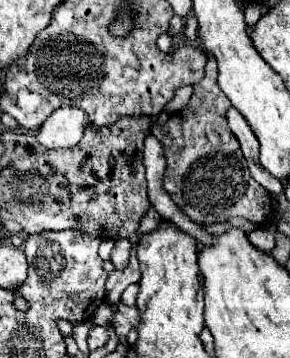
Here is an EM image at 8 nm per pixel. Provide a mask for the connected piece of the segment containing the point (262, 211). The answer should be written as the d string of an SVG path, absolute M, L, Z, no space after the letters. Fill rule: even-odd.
M209 58L203 80L193 86L189 106L193 106L191 112L175 112L165 124L155 124L151 128L151 134L161 140L167 158L163 190L195 224L227 222L233 216L243 216L255 224L263 224L273 216L271 196L251 178L239 142L227 126L225 112L231 102L217 86L215 58Z

